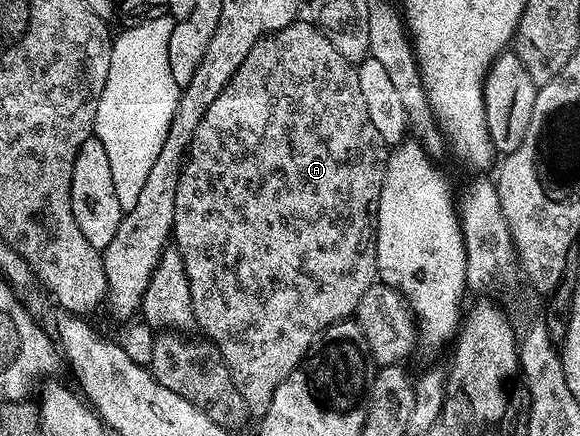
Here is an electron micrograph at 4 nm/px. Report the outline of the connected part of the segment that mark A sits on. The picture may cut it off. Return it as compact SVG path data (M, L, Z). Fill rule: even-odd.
M296 19L289 27L281 27L281 31L260 39L253 51L245 55L245 63L237 67L233 79L225 83L209 111L205 111L191 140L183 174L177 183L173 215L173 245L181 251L181 259L185 259L195 324L200 330L203 328L202 336L221 351L225 367L229 367L229 375L233 375L233 383L237 391L241 391L241 399L245 399L247 412L255 419L263 418L273 399L273 391L277 391L280 383L303 364L303 358L315 340L330 325L348 320L354 314L357 303L361 303L361 295L365 295L365 291L369 291L369 287L377 281L375 220L379 214L381 187L385 183L389 147L369 119L369 110L357 83L356 66L350 65L345 55L341 55L341 51L337 51L337 47L333 47L333 43L329 43L329 39L325 39L323 32L310 20L303 20Z

